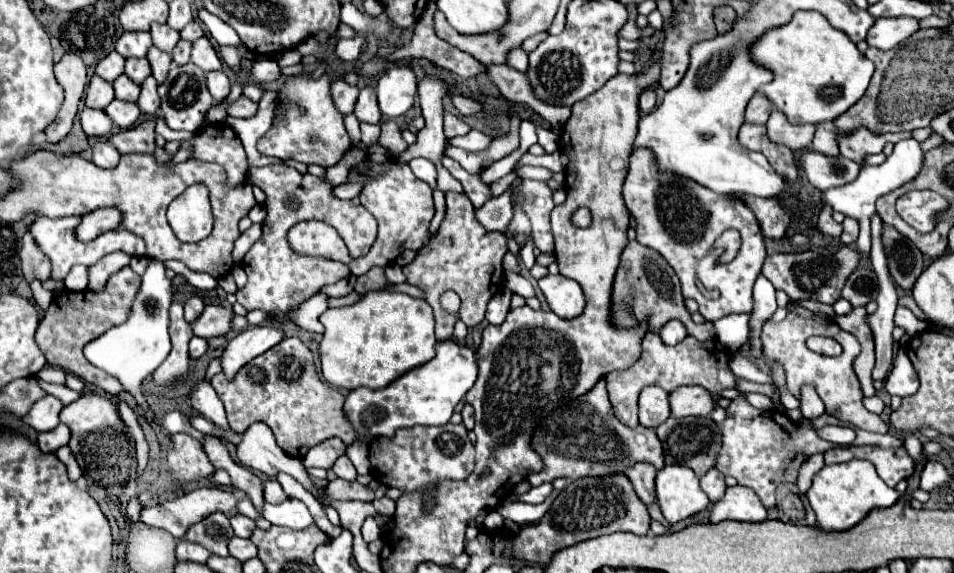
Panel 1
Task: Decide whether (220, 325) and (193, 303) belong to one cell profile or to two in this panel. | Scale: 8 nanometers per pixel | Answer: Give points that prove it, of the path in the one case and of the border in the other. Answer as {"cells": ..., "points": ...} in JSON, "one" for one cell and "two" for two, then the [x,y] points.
{"cells":"two","points":[[189,323],[193,323],[204,312],[205,304],[207,302]]}

